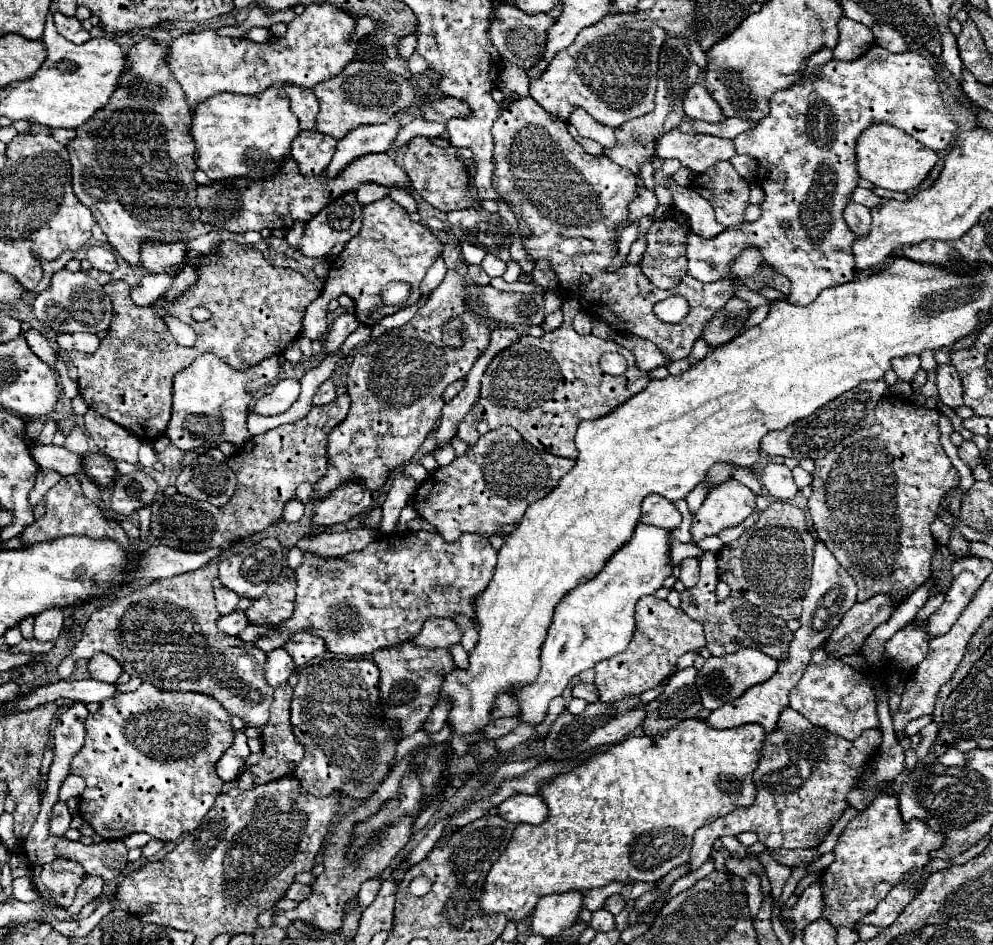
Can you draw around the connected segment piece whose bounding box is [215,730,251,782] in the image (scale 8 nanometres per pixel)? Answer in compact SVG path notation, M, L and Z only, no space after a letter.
M235 730L235 738L231 742L231 748L227 748L227 752L219 758L217 762L217 774L221 776L221 780L231 782L237 778L237 772L245 766L245 760L249 756L249 746L247 746L247 738L243 734L243 730Z

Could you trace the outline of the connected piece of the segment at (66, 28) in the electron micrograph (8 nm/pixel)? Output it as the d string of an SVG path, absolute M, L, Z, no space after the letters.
M55 12L55 26L57 26L57 32L59 34L63 34L67 40L71 40L71 42L75 42L75 44L83 44L83 42L87 42L91 36L89 36L89 32L85 32L83 28L81 28L81 22L75 18L75 16L65 16L65 14L61 14L61 12Z

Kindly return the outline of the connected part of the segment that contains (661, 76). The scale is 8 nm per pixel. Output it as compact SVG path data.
M667 36L667 40L663 42L663 48L659 50L659 72L657 72L659 86L657 86L657 96L655 96L655 110L615 128L619 144L613 150L605 150L605 156L609 156L613 162L617 162L619 166L623 166L631 172L637 172L645 160L651 160L655 140L661 134L677 128L681 124L681 120L685 118L681 102L683 102L685 92L697 82L699 72L701 72L699 66L691 60L687 42L681 36Z

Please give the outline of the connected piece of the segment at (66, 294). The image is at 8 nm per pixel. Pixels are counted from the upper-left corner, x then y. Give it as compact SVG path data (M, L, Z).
M65 268L55 272L51 286L37 294L33 302L35 316L55 332L101 332L109 328L113 306L103 286L83 272L67 272Z

